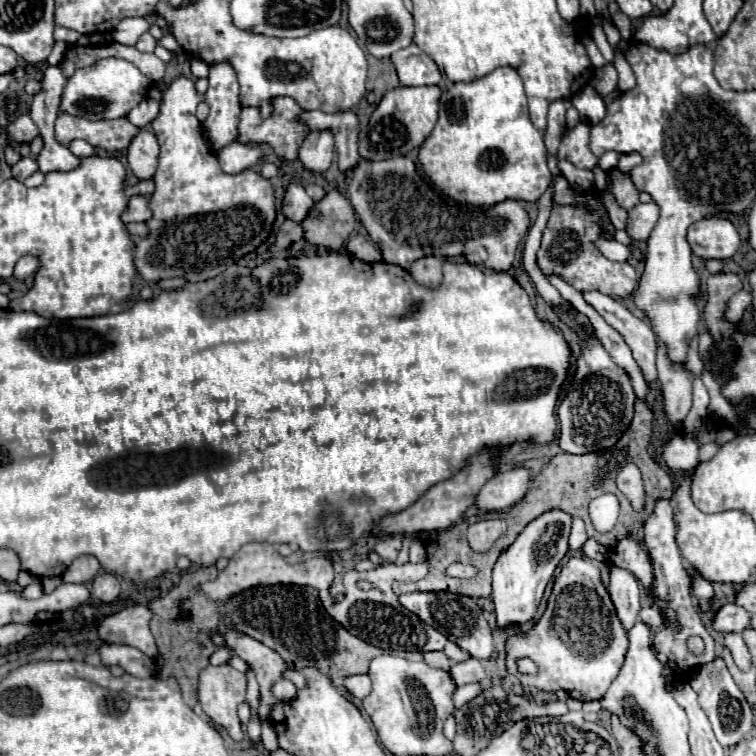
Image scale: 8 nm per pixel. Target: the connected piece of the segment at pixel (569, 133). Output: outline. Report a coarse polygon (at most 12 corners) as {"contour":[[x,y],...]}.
{"contour":[[578,122],[566,130],[558,160],[576,168],[596,168],[590,126]]}

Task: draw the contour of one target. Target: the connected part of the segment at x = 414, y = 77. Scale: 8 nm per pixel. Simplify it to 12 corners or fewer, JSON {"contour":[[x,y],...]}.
{"contour":[[416,44],[392,54],[402,86],[436,86],[440,70]]}

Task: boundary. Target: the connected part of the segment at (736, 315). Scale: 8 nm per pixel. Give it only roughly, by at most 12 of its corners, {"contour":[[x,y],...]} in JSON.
{"contour":[[748,290],[730,298],[726,318],[738,322],[752,302]]}

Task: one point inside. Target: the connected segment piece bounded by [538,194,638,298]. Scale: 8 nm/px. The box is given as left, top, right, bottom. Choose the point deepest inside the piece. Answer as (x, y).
(568, 251)

